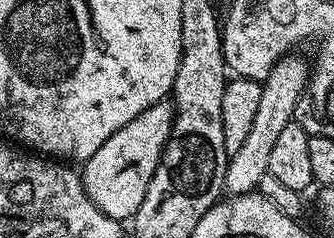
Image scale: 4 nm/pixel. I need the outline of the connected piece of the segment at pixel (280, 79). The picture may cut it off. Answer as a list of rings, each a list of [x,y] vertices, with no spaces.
[[[297,55],[281,57],[279,63],[271,69],[271,75],[267,75],[267,79],[261,82],[259,108],[251,132],[247,135],[243,147],[239,147],[239,151],[232,154],[229,159],[229,166],[225,172],[226,194],[251,193],[260,186],[263,175],[269,171],[271,150],[275,148],[279,134],[283,132],[283,127],[294,124],[295,118],[298,116],[303,94],[309,84],[311,65],[303,58],[293,56]]]

